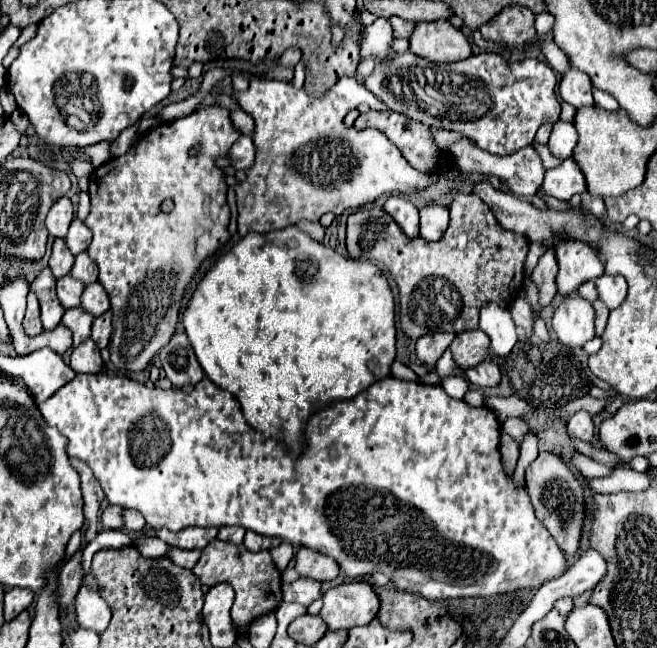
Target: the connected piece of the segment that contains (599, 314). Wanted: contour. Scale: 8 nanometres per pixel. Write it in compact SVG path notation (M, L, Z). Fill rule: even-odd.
M595 300L593 308L595 308L595 332L597 332L597 336L601 336L603 330L605 330L605 324L607 324L609 310L607 310L607 306L601 300Z

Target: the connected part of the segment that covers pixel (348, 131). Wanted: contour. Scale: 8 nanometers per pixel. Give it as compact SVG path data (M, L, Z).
M253 74L249 78L249 88L245 92L233 92L231 98L241 106L241 110L253 116L253 144L257 148L257 158L247 170L247 178L235 188L239 236L249 232L265 234L271 230L283 230L299 220L319 220L327 212L341 216L345 210L361 208L383 194L415 194L437 182L437 174L425 174L411 168L401 152L385 136L381 136L381 132L373 128L355 130L343 125L345 114L363 102L367 102L369 108L385 108L363 84L357 82L357 78L341 76L341 80L337 80L321 98L317 98L309 96L305 88L293 88L291 82Z

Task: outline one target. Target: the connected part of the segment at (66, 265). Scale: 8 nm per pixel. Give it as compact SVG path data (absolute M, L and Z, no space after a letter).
M57 238L53 242L53 252L51 252L51 258L49 258L49 268L53 270L55 278L61 278L61 276L69 274L69 270L73 266L73 260L75 260L75 256L69 252L65 240Z

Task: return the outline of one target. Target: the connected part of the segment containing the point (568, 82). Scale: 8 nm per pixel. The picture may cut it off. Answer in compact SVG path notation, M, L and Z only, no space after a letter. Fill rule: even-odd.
M571 68L559 86L559 96L563 98L563 102L571 104L573 108L581 108L581 106L593 106L593 94L591 94L593 86L591 80L585 72L579 72L577 68Z

